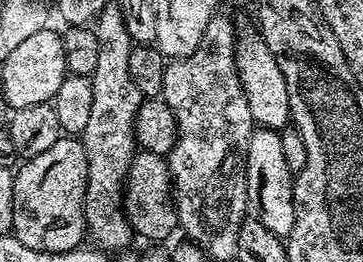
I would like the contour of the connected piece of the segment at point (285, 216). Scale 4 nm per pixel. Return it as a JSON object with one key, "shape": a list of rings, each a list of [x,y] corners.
{"shape":[[[256,126],[249,137],[247,150],[247,205],[250,214],[269,233],[286,237],[293,229],[293,176],[281,150],[281,134],[269,127]]]}

